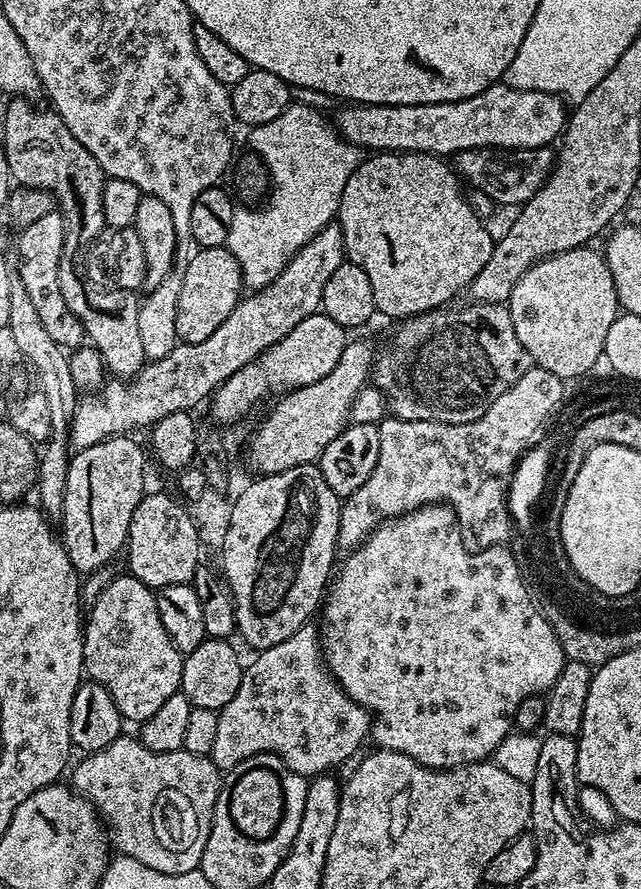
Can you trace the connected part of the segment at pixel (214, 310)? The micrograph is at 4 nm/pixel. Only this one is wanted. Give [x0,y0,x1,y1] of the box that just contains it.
[176,247,244,344]

